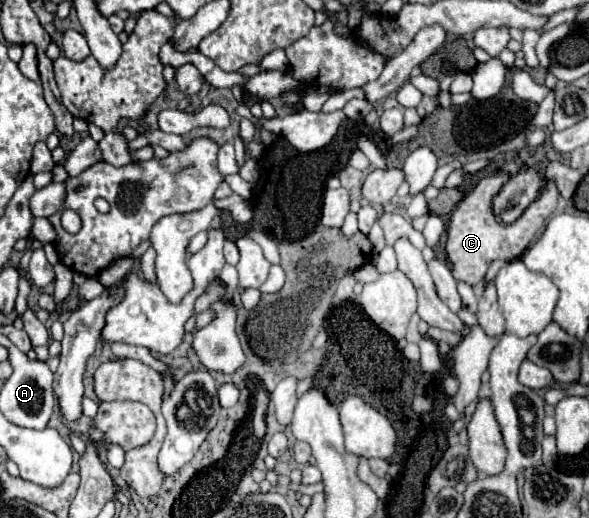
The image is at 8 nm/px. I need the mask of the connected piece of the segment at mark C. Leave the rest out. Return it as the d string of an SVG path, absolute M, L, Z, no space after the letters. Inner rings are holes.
M500 170L498 174L484 176L478 186L452 210L450 224L448 224L448 242L446 242L446 254L452 264L452 274L456 280L462 280L470 286L484 282L484 276L488 272L488 266L492 260L516 260L524 254L536 232L544 226L544 222L550 218L550 214L556 210L558 192L552 182L546 184L546 188L540 192L538 200L530 204L524 214L512 222L502 224L492 214L492 198L500 192L504 182L508 180L508 172Z

